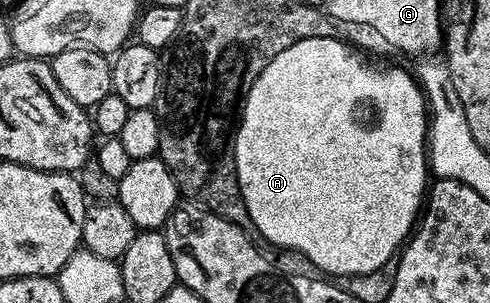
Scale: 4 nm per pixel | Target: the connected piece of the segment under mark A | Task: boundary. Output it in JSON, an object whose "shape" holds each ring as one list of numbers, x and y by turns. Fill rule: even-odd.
{"shape":[[335,36,302,39,298,43,294,43,294,47,286,47,286,51,282,51,282,55,277,55,277,57,275,57,266,68,264,68,262,75,258,75,254,87,250,87,250,95,244,104,244,111,240,119,240,127,236,131,236,174,238,175,240,190,244,196,244,202,250,211,250,219,254,219,256,233,259,234,259,236,264,236,272,245,281,245,284,249,293,249,294,252,301,253,304,257,309,257,309,259,321,269,319,272,324,275,332,275,328,273,347,275,349,273,365,273,366,271,374,271,378,267,382,267,382,263,386,263,392,257,397,256,398,250,405,244,406,238,409,234,413,232,414,222,417,220,418,214,421,212,422,198,426,193,426,181,424,185,424,169,426,173,426,98,418,84,417,78,413,76,413,74,411,77,411,75,404,69,380,70,378,66,371,65,368,61,363,61,359,56,363,57,355,48,353,48,353,46,345,43,343,40,337,39],[363,105,372,105,373,111,376,112,376,122,374,122,373,125,363,125,363,123,356,118,356,112,358,112]]}

